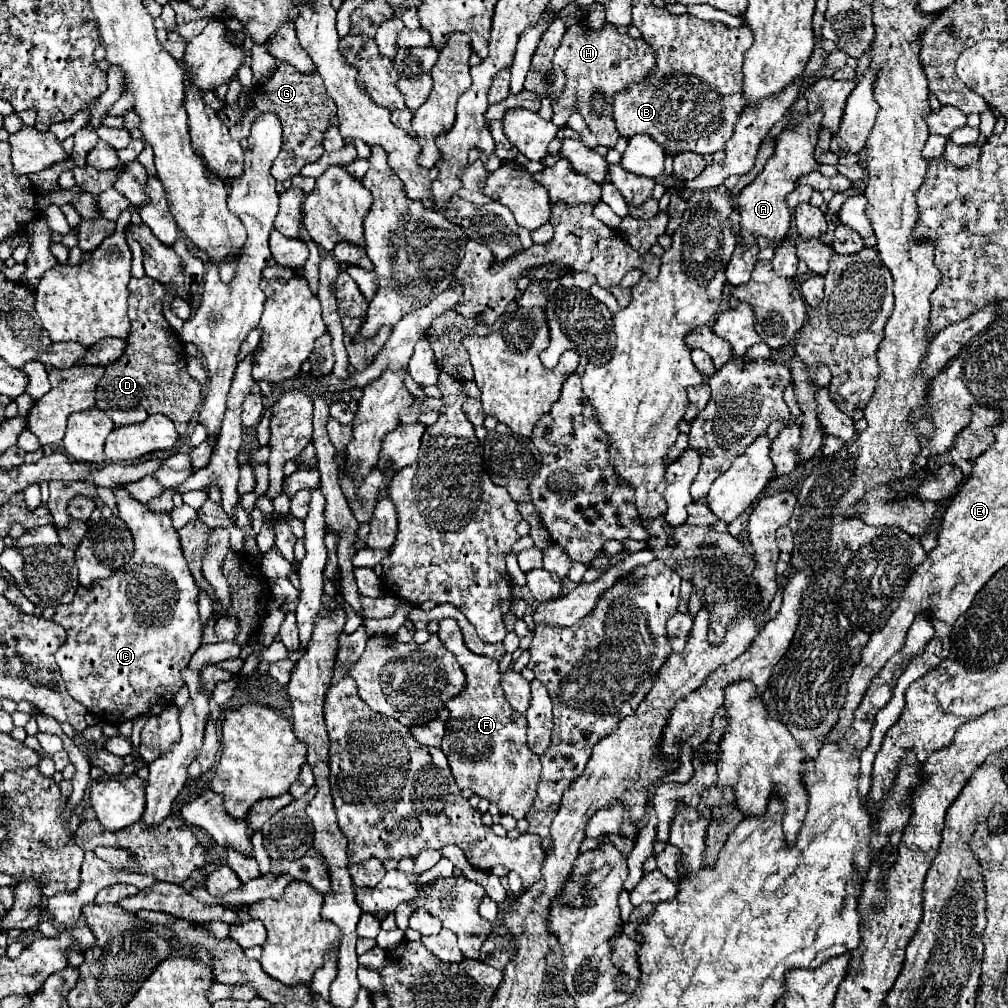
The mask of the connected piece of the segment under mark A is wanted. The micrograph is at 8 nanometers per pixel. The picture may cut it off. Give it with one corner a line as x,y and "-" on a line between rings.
817,109
813,113
805,113
803,121
799,125
785,127
781,131
779,139
775,141
775,153
767,159
763,171
737,197
739,213
741,213
743,243
757,243
755,235
769,237
771,243
779,243
787,235
791,213
785,203
785,197
795,189
799,177
803,177
811,171
819,171
819,161
815,161
813,149
815,149
819,129
821,129
821,117
823,117
823,111

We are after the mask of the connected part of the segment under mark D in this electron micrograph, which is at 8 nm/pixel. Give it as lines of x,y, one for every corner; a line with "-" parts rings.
141,277
131,279
127,289
131,319
127,347
115,363
105,367
105,375
97,385
95,407
107,413
115,427
143,423
149,415
163,413
175,423
177,433
183,435
201,405
201,385
187,373
185,347
178,336
172,336
171,327
163,317
161,299
165,297
165,287
151,277

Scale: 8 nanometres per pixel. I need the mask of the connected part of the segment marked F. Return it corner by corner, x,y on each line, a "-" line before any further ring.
441,619
437,635
457,657
467,677
465,689
445,705
449,709
449,719
445,723
441,751
449,761
451,773
459,789
471,789
475,795
495,803
501,815
523,819
533,807
541,775
539,755
527,745
527,719
507,703
497,661
471,653
463,643
457,621

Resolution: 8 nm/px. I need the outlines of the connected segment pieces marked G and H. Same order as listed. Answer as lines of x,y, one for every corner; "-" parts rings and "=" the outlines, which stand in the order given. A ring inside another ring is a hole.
281,63
275,69
275,73
269,77
269,81
253,85
251,101
253,103
247,109
245,117
237,125
233,125
229,129
229,133
233,139
241,141
241,139
249,137
251,123
261,113
275,113
283,127
283,147
271,167
271,175
277,181
287,181
287,179
299,175
299,171
307,163
313,163
323,155
323,135
329,129
329,119
337,113
337,109
335,109
335,101
331,101
331,97
327,97
323,79
319,77
317,71
305,75
305,73
299,73
295,67
291,67
289,63
=
573,25
565,33
559,49
555,51
553,65
563,67
565,75
567,75
567,85
565,85
561,99
553,101
553,123
557,127
565,127
571,113
581,113
583,119
587,121
589,129
593,131
593,135
599,139
599,145
613,147
619,139
619,133
615,129
615,121
609,119
611,97
615,93
627,89
629,83
643,81
647,71
651,71
655,67
655,57
645,41
631,39
629,35
621,35
621,33
617,33
617,29
613,25
605,25
601,31
595,31
595,33
583,29
581,25
-
595,89
601,89
607,95
607,105
603,107
603,117
597,117
591,111
591,95

